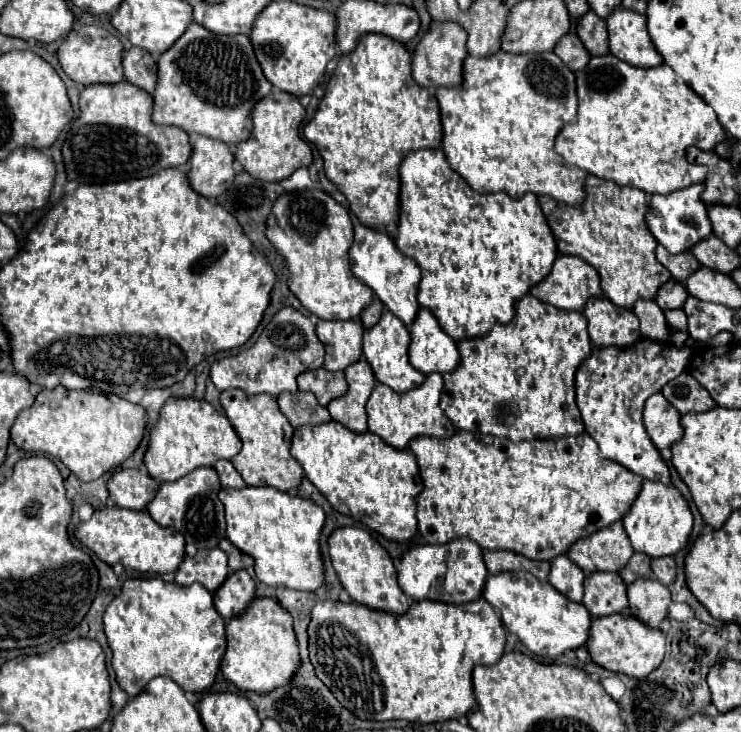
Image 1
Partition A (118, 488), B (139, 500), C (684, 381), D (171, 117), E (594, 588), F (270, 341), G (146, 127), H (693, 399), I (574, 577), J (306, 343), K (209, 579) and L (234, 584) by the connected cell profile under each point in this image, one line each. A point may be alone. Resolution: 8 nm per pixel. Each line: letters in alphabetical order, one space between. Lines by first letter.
A B
C H
D
E
F J
G
I
K
L

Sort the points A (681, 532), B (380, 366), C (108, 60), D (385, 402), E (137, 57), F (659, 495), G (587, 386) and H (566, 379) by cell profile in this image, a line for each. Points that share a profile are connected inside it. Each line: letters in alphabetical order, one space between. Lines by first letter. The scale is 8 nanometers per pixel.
A F
B
C
D
E
G
H

